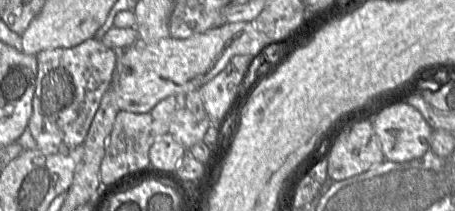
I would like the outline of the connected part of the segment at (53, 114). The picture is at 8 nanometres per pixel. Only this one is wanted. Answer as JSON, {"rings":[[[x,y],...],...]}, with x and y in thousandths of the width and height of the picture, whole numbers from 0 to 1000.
{"rings":[[[198,180],[158,227],[101,232],[77,265],[79,412],[59,607],[84,711],[103,730],[147,730],[154,706],[182,687],[222,464],[242,412],[255,242]]]}

